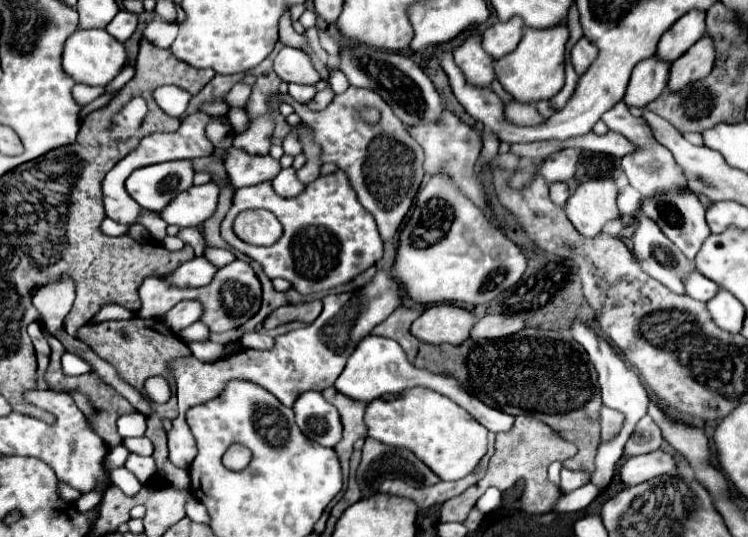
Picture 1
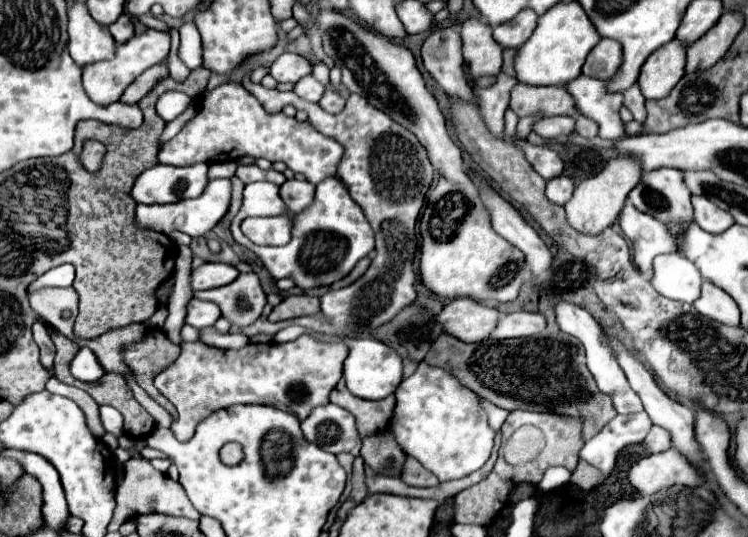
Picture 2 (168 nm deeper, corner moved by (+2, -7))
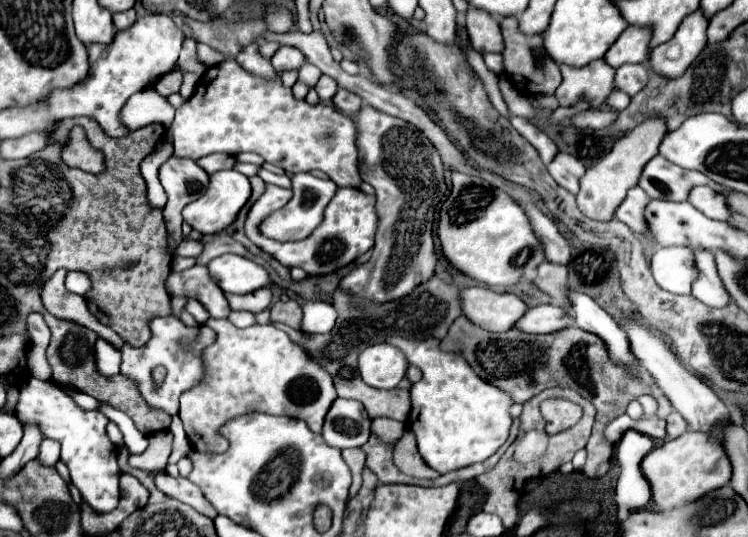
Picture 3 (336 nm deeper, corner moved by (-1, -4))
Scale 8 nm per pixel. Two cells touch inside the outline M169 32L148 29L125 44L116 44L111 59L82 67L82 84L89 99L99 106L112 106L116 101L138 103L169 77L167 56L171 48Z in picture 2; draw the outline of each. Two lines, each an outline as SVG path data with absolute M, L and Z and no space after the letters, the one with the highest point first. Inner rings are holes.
M147 28L144 33L133 34L125 44L116 44L111 59L82 67L82 84L89 99L99 106L112 106L116 101L120 101L125 89L144 71L150 69L152 65L167 61L172 44L169 34L169 32Z
M162 62L160 64L152 65L150 69L144 71L144 73L137 77L134 83L131 83L123 96L121 101L128 103L138 103L146 97L150 91L153 91L161 81L169 77L169 67L167 62Z

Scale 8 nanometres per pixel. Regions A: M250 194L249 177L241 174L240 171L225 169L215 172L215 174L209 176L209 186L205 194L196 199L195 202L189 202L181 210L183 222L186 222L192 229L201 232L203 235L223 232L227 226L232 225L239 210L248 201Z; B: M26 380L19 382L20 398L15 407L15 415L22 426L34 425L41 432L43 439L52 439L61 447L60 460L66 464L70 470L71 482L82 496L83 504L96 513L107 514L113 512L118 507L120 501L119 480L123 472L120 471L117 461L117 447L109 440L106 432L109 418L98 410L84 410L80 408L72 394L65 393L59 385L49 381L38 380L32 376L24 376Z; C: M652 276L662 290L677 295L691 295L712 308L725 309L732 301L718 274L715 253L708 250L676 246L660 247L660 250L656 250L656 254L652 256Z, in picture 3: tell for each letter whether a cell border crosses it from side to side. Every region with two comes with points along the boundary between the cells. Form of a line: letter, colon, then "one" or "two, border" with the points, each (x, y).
A: one
B: one
C: two, border (695, 249), (697, 276), (691, 286), (691, 294)

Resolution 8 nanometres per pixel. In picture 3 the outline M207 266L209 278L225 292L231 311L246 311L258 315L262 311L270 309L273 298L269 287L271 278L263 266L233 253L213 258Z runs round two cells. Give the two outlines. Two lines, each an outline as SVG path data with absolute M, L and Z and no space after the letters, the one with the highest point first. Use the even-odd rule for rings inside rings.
M228 253L208 262L209 278L225 293L248 294L269 287L268 271L238 254Z
M270 287L258 288L258 290L248 292L248 294L225 293L231 311L252 312L254 315L270 309L272 296Z

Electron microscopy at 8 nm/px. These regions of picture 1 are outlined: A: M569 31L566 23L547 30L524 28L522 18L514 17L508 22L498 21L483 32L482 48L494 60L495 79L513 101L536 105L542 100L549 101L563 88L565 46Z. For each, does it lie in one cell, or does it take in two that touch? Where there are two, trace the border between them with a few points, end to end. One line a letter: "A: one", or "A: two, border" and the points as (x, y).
A: two, border (524, 28), (515, 47), (509, 53), (494, 61)

